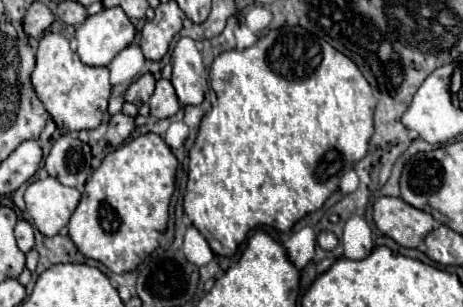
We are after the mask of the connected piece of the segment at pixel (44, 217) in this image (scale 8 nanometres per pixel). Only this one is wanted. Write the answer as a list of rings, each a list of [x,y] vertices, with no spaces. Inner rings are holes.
[[[48,176],[46,180],[32,182],[26,188],[24,200],[34,226],[44,236],[56,236],[68,224],[72,212],[76,210],[80,192]]]

